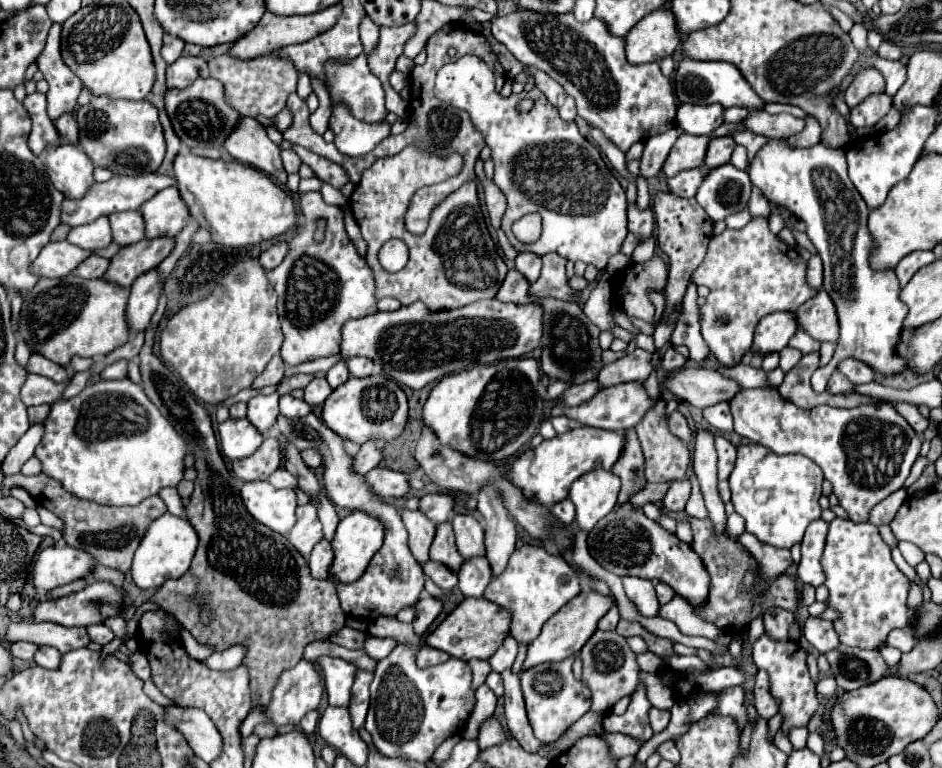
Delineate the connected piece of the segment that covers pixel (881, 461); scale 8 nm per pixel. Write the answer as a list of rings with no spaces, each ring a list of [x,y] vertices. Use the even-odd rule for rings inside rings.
[[[764,386],[764,388],[740,390],[740,394],[736,394],[736,398],[732,398],[730,408],[732,408],[732,416],[734,416],[734,432],[736,432],[736,434],[748,438],[748,440],[754,442],[754,444],[762,444],[762,446],[766,446],[768,450],[772,450],[772,452],[776,452],[776,454],[804,454],[804,456],[808,456],[810,460],[814,460],[814,462],[822,468],[824,478],[832,482],[832,492],[838,496],[840,506],[848,512],[848,518],[850,518],[852,522],[856,522],[856,524],[860,524],[860,522],[868,522],[868,518],[870,518],[870,510],[872,510],[880,500],[884,500],[886,496],[890,496],[892,492],[896,492],[896,490],[900,490],[900,488],[904,486],[904,482],[906,482],[906,478],[908,478],[908,474],[910,474],[910,468],[912,468],[914,460],[918,458],[918,452],[920,452],[920,446],[922,446],[922,438],[920,438],[920,434],[916,434],[916,430],[906,422],[906,418],[904,418],[904,416],[902,416],[902,414],[900,414],[900,412],[898,412],[890,402],[882,402],[882,404],[864,404],[864,406],[858,406],[858,408],[816,406],[816,408],[812,408],[812,410],[802,410],[802,408],[794,406],[792,402],[784,400],[784,398],[778,394],[776,388],[768,388],[768,386]]]

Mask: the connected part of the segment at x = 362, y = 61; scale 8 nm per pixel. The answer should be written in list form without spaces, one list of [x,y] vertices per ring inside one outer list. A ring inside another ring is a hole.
[[[360,54],[356,62],[328,62],[326,64],[326,74],[328,74],[328,90],[332,92],[330,98],[338,102],[346,102],[352,110],[352,114],[364,122],[382,122],[386,116],[386,106],[384,106],[384,90],[380,80],[370,72],[366,64],[366,56]]]

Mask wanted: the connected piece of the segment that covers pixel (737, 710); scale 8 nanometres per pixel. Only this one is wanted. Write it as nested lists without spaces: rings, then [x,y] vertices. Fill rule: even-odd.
[[[740,686],[724,688],[720,694],[720,706],[712,710],[712,714],[724,714],[730,718],[736,718],[736,724],[740,730],[746,728],[746,708],[744,708],[744,690]]]

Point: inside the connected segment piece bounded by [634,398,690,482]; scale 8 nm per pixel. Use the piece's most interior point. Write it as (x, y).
(667, 458)

